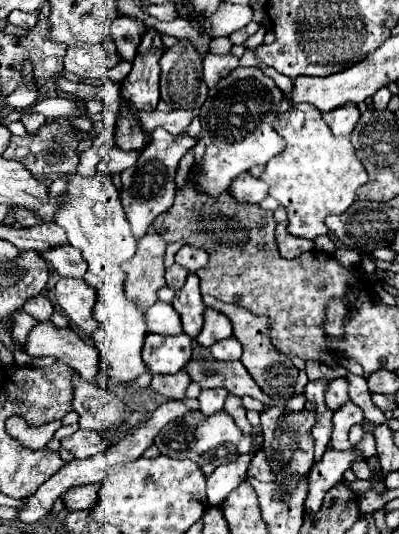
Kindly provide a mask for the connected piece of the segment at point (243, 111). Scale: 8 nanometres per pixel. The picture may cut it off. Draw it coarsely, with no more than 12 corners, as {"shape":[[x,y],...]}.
{"shape":[[239,66],[209,90],[193,176],[219,196],[283,152],[281,90]]}

